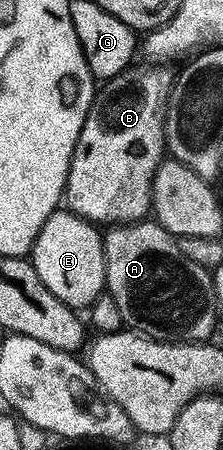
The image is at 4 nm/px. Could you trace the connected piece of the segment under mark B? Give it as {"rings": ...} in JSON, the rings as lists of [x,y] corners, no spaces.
{"rings":[[[165,62],[137,63],[101,84],[70,159],[65,206],[93,223],[139,222],[152,205],[151,185],[165,152],[166,106],[176,75]]]}

